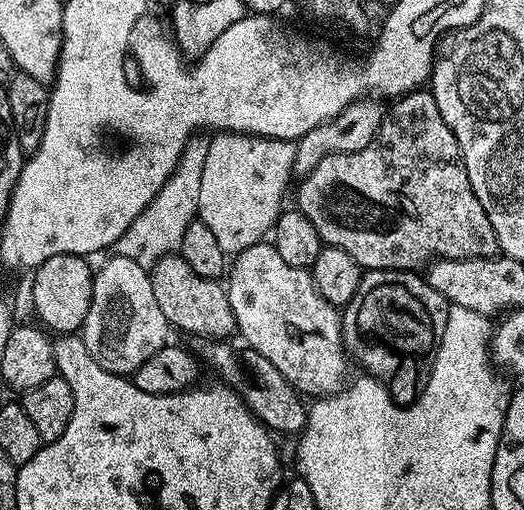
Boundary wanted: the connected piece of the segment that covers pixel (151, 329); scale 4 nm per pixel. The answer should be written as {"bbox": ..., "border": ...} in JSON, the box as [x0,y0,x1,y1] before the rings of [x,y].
{"bbox":[81,254,169,377],"border":[[[112,254],[110,258],[100,271],[98,268],[94,272],[93,297],[89,313],[85,313],[81,338],[85,341],[85,349],[89,349],[89,357],[93,357],[101,369],[131,377],[157,353],[157,349],[168,346],[169,324],[157,305],[157,297],[153,297],[148,268],[129,257]]]}

